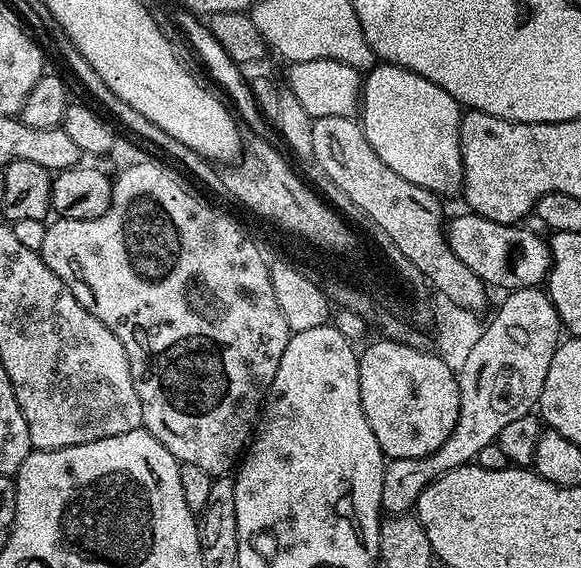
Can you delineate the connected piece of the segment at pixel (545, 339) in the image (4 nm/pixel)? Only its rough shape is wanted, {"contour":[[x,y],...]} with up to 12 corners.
{"contour":[[508,292],[457,371],[459,417],[425,457],[386,462],[386,514],[476,460],[538,406],[563,326]]}

